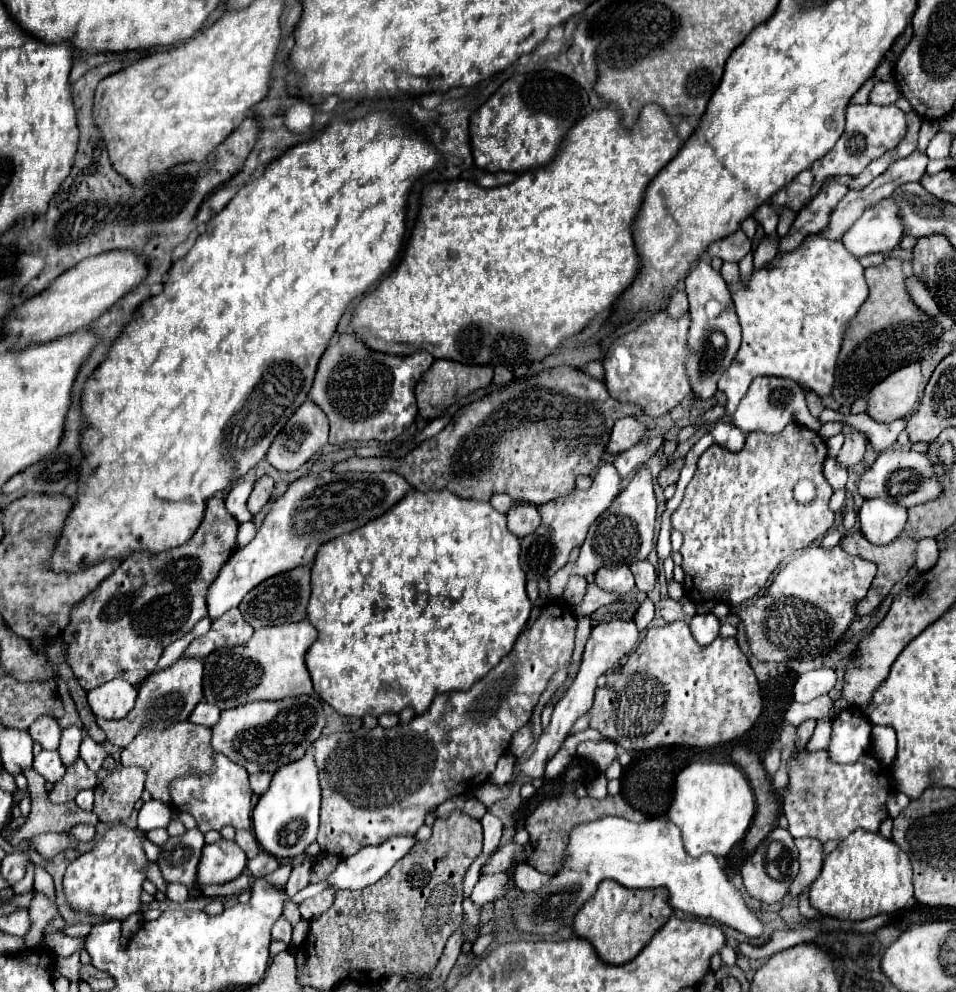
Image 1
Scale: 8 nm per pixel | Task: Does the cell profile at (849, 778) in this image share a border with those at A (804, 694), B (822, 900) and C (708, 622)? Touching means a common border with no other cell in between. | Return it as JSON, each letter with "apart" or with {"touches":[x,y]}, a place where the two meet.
{"A":"apart","B":{"touches":[856,830]},"C":"apart"}

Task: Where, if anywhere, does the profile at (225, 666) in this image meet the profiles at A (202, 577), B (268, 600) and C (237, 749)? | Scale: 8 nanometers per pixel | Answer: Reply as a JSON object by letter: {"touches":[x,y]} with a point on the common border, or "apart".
{"A":"apart","B":{"touches":[280,624]},"C":{"touches":[268,700]}}

